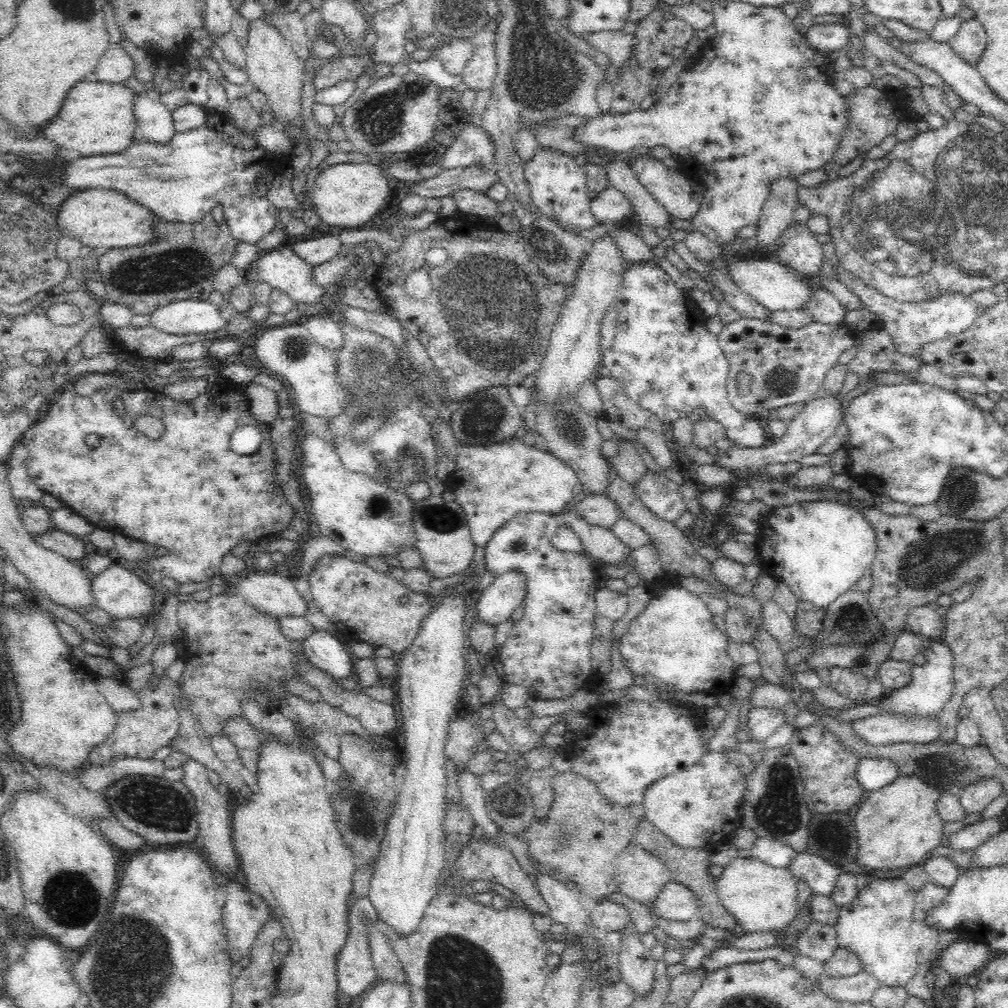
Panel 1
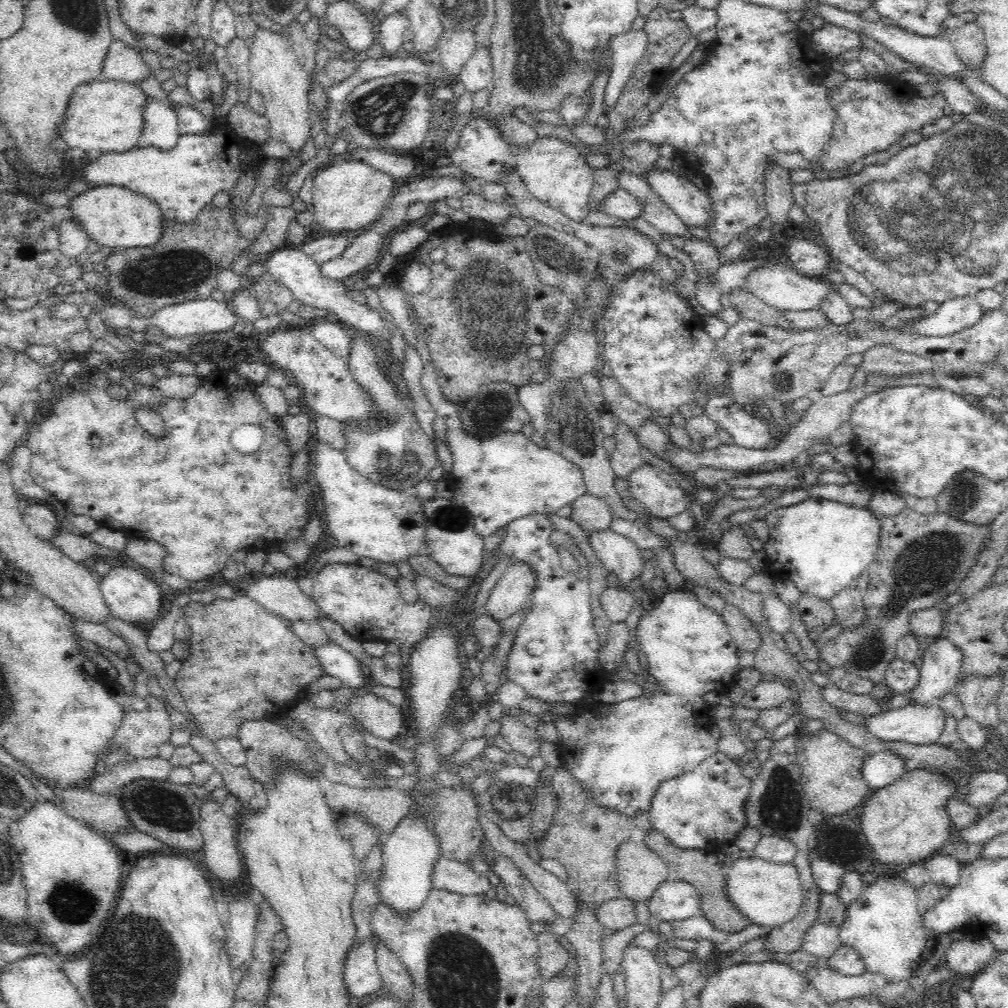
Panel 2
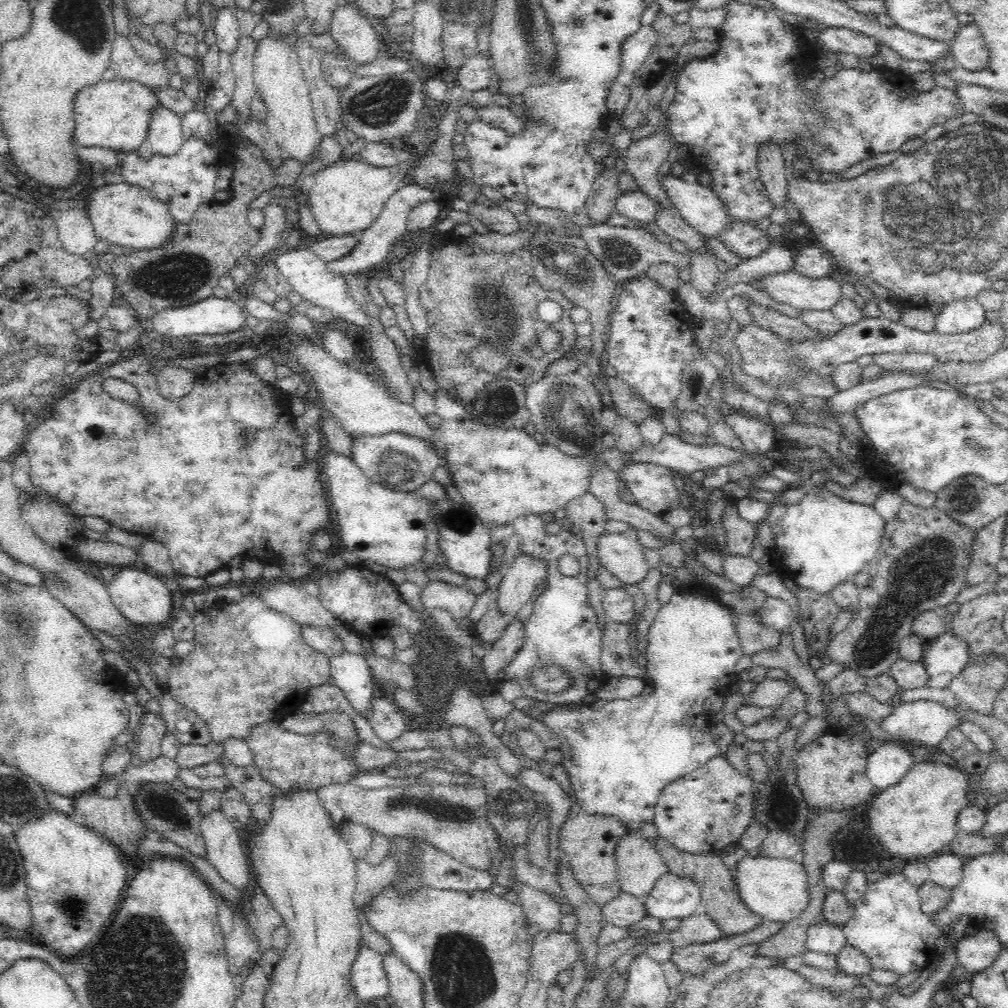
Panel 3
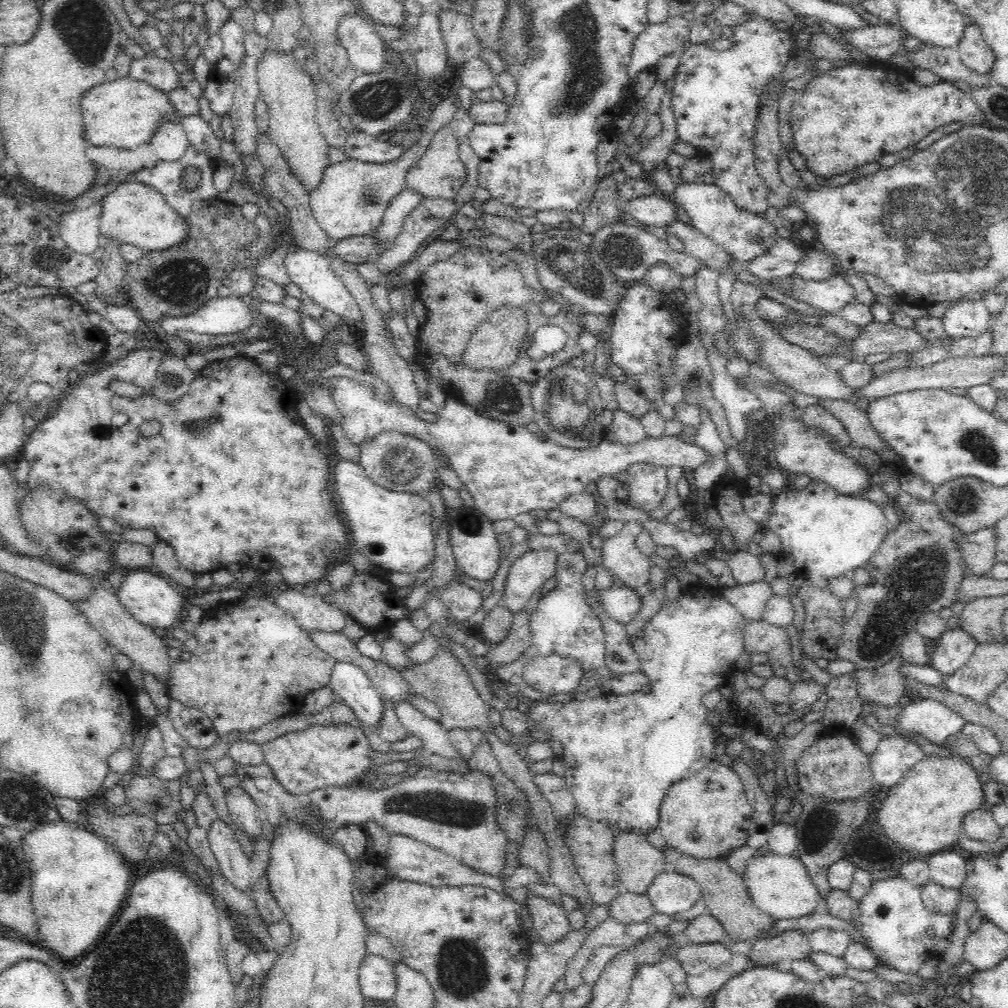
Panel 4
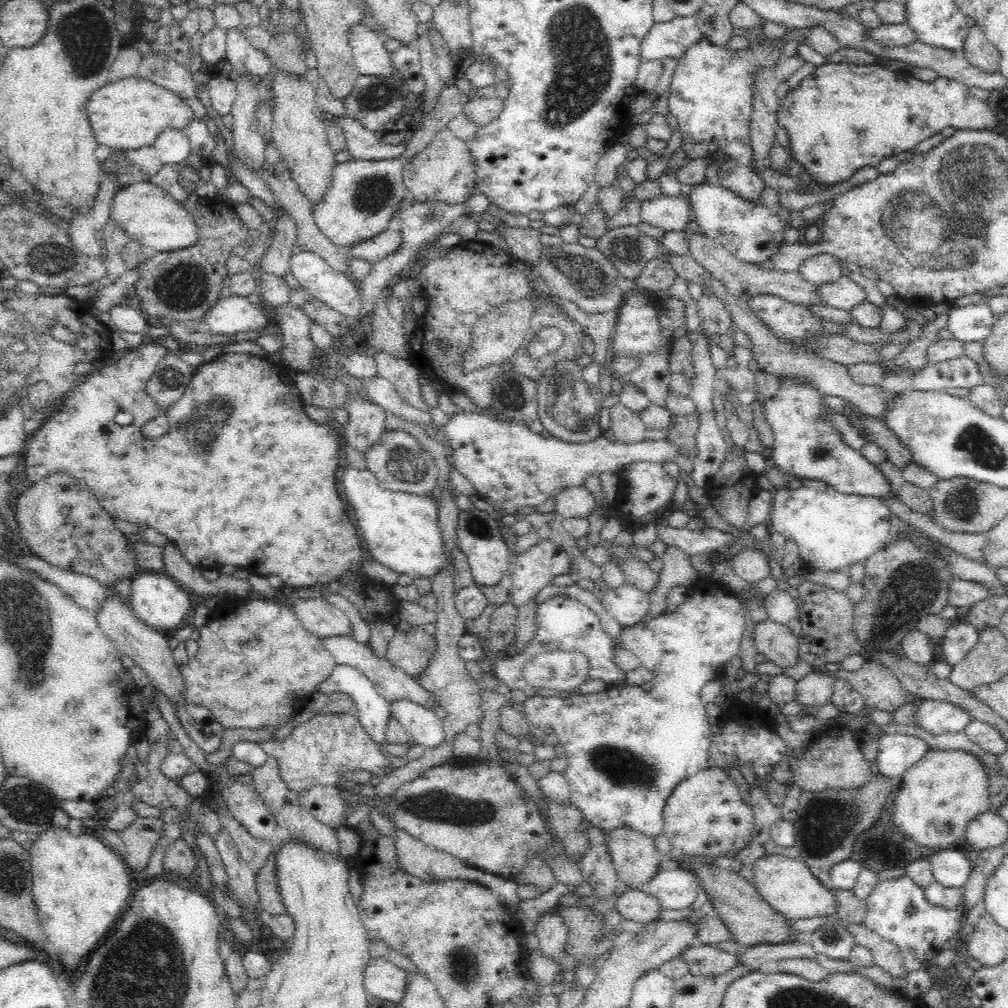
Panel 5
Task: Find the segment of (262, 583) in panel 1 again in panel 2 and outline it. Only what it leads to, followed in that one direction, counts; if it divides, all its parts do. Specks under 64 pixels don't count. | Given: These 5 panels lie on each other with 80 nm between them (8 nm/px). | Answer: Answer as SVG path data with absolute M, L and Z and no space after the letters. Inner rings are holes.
M284 576L255 578L244 591L247 598L260 604L264 610L288 621L314 621L322 613L316 602L300 591L296 582Z

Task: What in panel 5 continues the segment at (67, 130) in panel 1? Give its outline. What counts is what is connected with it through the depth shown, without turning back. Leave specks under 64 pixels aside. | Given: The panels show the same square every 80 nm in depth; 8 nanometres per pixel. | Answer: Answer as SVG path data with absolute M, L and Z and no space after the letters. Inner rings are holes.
M135 76L98 88L88 98L86 107L92 135L98 140L97 144L112 151L130 152L151 146L166 128L181 130L194 119L187 102L174 92Z

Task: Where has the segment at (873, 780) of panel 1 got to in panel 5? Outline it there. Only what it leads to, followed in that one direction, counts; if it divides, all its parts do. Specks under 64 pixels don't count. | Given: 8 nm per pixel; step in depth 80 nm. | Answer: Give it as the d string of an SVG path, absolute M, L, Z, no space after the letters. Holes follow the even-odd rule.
M902 733L882 734L879 737L876 766L880 777L895 779L903 774L913 764L916 764L927 752L926 741L916 736Z

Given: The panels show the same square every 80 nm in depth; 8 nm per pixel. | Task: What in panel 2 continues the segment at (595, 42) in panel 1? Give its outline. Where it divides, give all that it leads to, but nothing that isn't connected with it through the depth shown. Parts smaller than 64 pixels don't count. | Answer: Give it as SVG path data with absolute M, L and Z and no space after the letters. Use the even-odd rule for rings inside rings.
M632 30L622 32L608 38L606 49L612 57L612 68L608 85L604 94L604 103L608 109L613 109L616 100L632 75L634 66L642 60L642 54L646 50L646 31Z

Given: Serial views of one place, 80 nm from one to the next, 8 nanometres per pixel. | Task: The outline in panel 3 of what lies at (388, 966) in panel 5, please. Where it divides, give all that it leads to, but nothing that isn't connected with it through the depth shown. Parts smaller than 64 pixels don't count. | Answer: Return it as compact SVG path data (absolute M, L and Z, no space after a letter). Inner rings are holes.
M363 939L360 940L356 958L350 964L350 983L360 1000L384 998L389 994L382 958L383 956L374 952Z

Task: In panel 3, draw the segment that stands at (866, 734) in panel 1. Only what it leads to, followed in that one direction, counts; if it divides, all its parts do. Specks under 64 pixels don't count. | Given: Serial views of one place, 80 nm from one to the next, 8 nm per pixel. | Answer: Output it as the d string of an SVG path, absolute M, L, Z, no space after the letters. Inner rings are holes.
M928 700L918 702L906 702L894 704L893 710L878 723L879 727L887 734L896 738L905 738L910 742L918 741L922 745L937 746L946 736L946 732L954 726L958 726L958 716L952 711L946 710L944 706Z

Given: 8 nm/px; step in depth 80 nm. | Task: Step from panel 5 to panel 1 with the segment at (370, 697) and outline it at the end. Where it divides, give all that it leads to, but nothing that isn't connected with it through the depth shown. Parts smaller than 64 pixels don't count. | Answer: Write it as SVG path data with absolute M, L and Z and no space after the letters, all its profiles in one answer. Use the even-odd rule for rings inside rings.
M315 629L308 639L300 641L300 648L314 666L331 674L334 678L354 676L352 672L352 656L345 650L343 643L333 635L320 629Z

